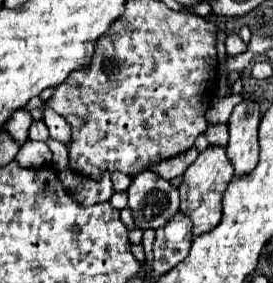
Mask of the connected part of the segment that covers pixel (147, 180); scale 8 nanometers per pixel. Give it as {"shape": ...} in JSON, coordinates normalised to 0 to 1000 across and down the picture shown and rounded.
{"shape":[[[560,601],[509,608],[487,629],[487,643],[480,643],[465,678],[473,678],[473,735],[487,742],[495,792],[516,813],[531,813],[531,806],[590,806],[590,799],[604,799],[626,777],[626,763],[641,763],[656,749],[656,678],[648,678],[648,657],[634,657],[619,636],[590,629]]]}

